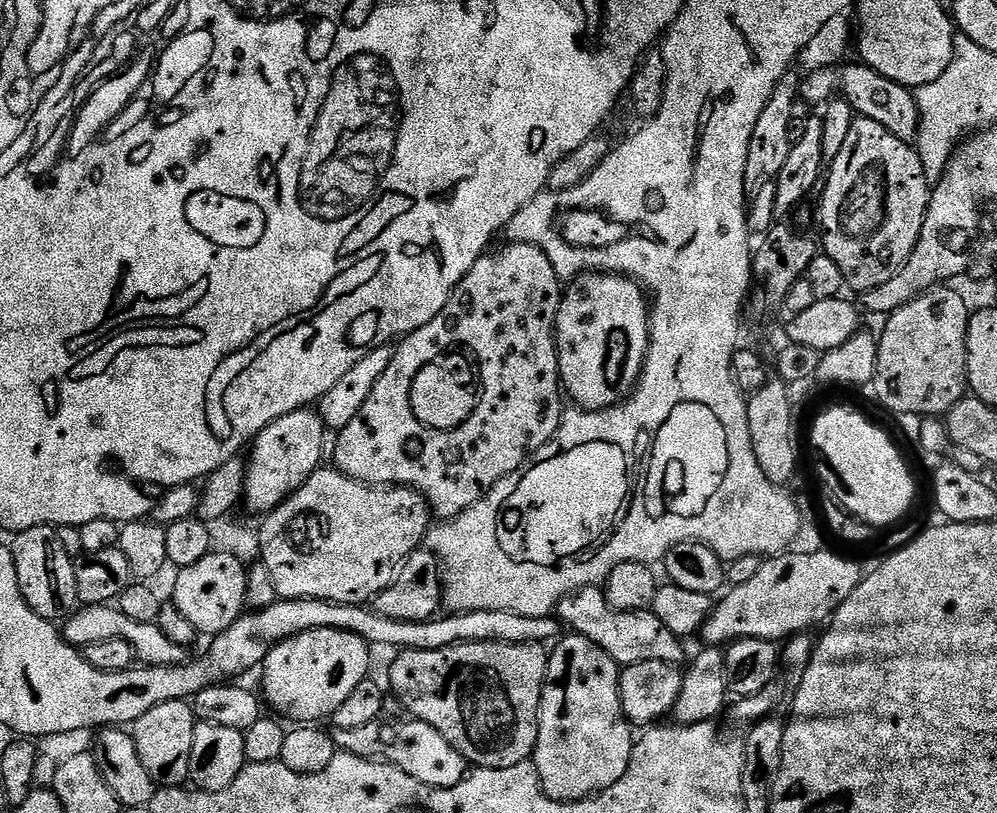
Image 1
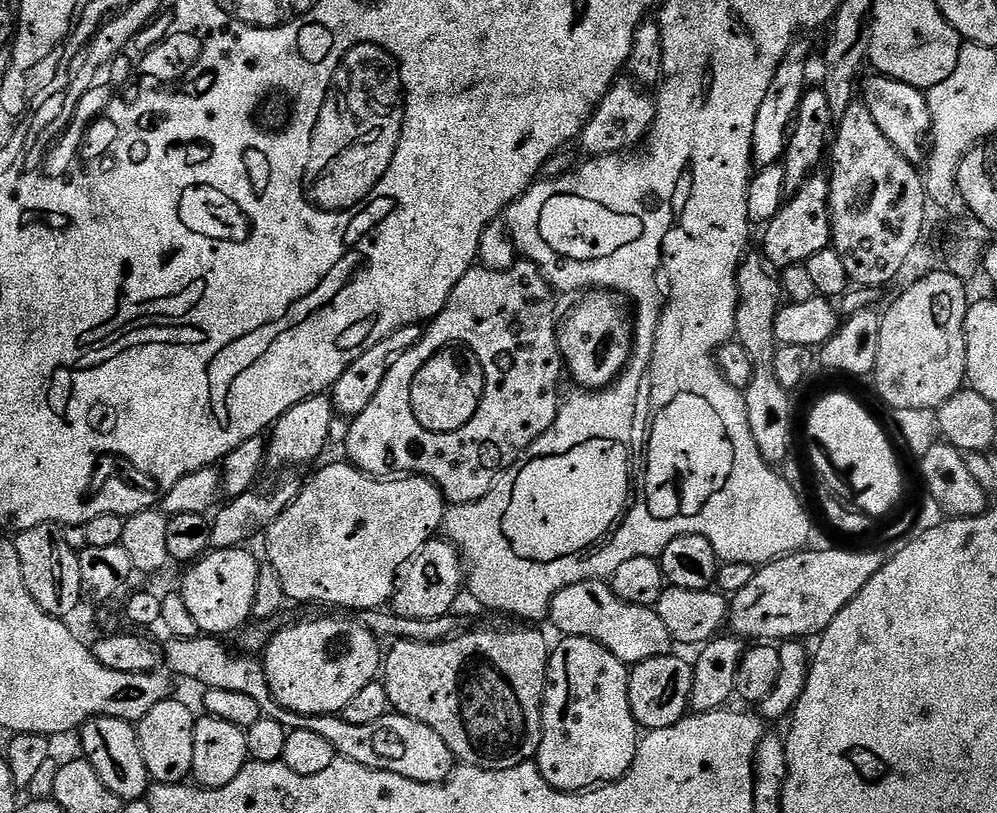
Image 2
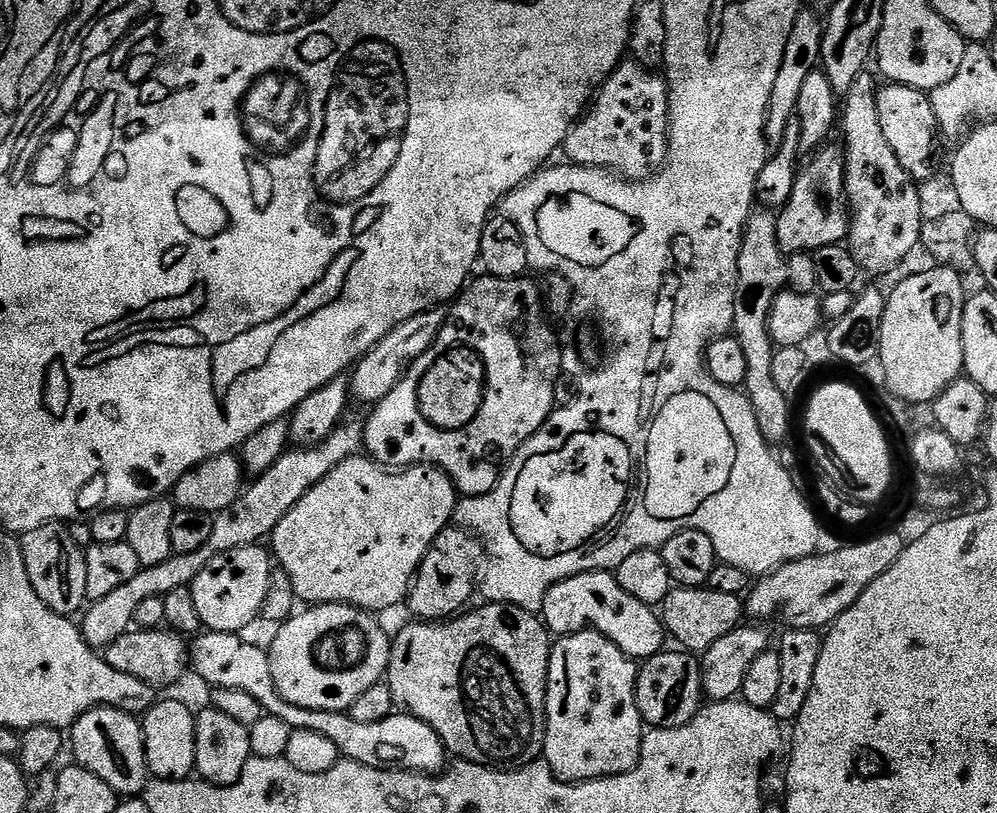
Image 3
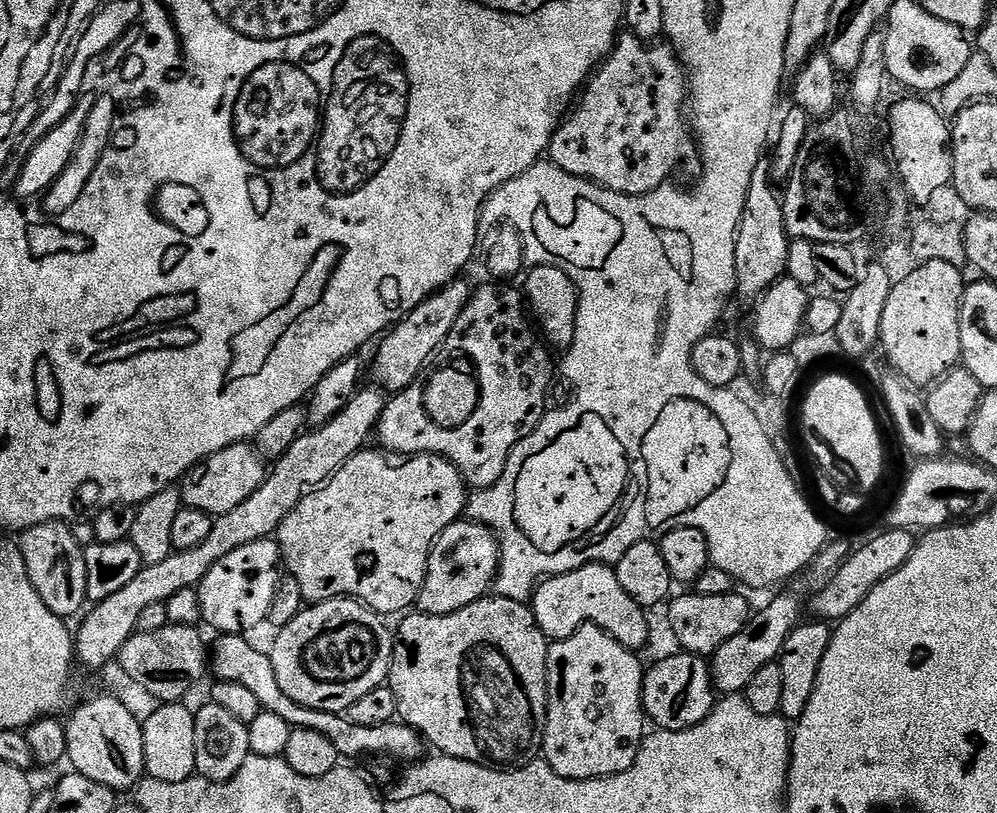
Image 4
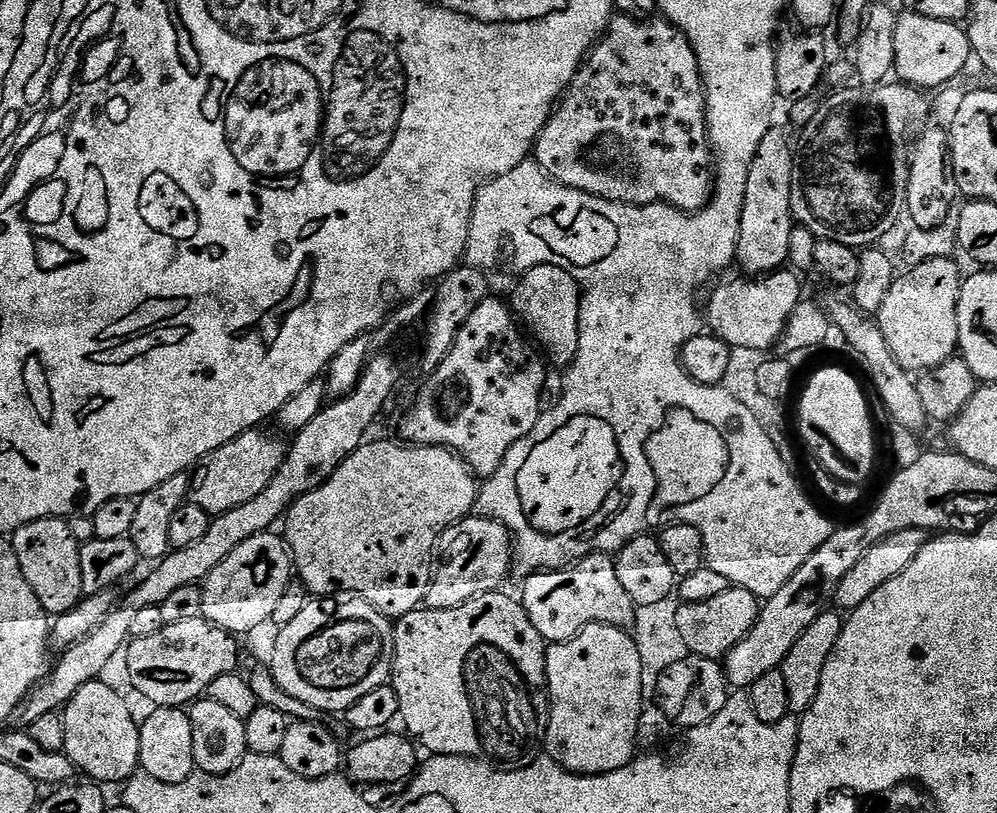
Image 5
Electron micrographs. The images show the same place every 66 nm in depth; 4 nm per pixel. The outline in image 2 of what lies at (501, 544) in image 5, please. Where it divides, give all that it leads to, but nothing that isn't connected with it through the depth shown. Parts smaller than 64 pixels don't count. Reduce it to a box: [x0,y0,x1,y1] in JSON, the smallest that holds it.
[390,538,466,618]

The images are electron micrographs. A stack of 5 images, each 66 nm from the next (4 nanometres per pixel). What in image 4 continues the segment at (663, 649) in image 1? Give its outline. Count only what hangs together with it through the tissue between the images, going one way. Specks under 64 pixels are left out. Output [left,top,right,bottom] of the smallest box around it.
[530,564,649,650]

